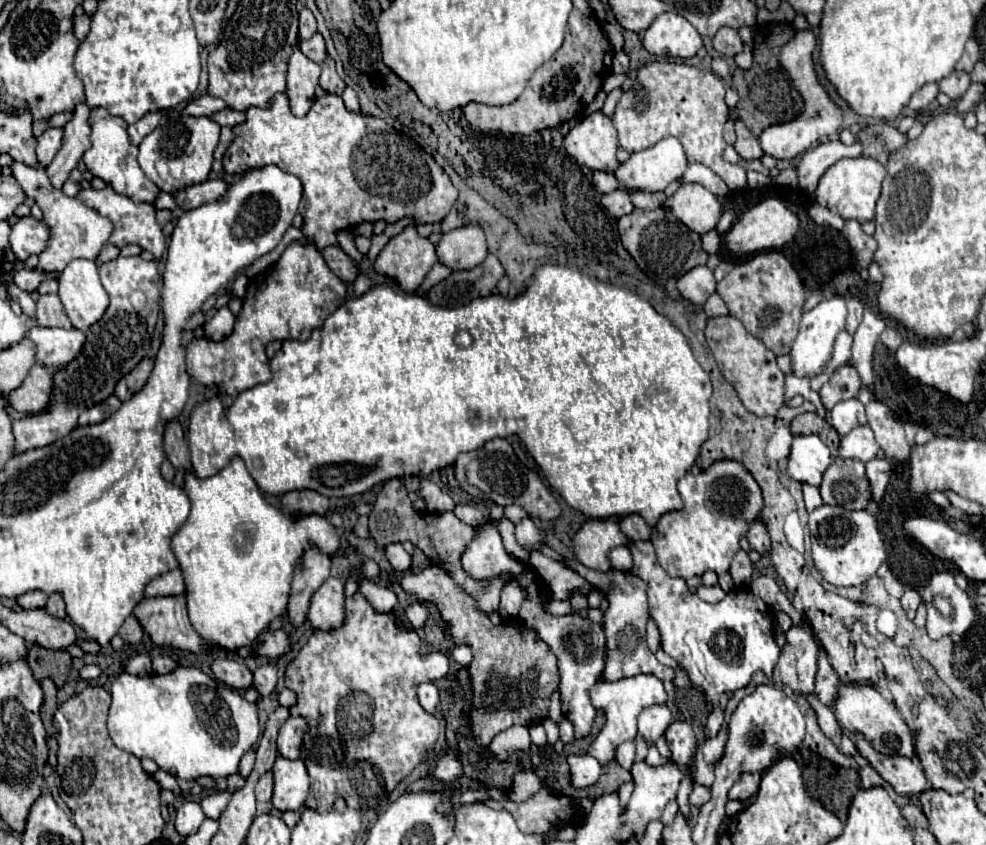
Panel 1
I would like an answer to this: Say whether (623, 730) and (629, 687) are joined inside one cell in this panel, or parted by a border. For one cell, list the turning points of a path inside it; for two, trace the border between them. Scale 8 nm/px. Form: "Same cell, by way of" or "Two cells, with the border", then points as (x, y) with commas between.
Same cell, by way of (620, 727)

